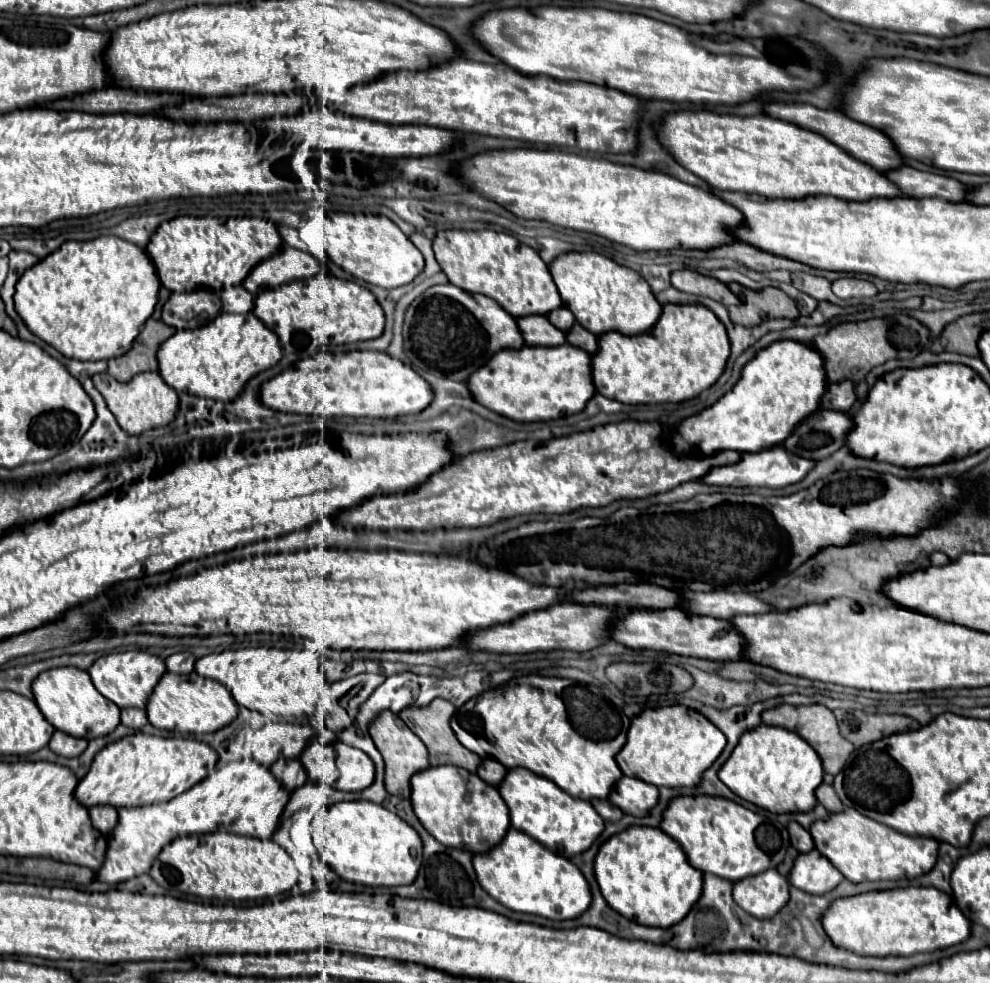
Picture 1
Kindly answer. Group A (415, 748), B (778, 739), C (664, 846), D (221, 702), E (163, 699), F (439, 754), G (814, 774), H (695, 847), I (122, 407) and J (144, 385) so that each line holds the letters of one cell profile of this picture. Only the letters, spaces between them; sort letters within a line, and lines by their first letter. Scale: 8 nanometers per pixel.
A
B G
C
D E
F
H
I J

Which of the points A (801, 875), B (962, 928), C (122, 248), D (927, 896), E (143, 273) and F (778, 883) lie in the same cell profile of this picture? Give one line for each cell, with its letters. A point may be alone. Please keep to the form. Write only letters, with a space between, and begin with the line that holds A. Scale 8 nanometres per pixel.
A
B D
C E
F

